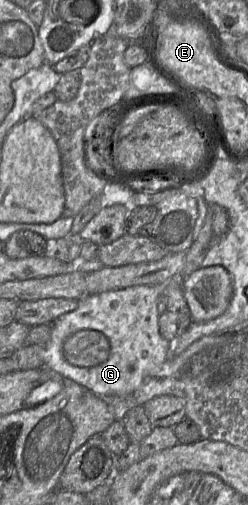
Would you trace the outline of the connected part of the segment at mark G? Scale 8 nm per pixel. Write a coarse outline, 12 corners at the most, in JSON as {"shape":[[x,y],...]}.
{"shape":[[162,286],[89,294],[44,368],[126,397],[169,358]]}

